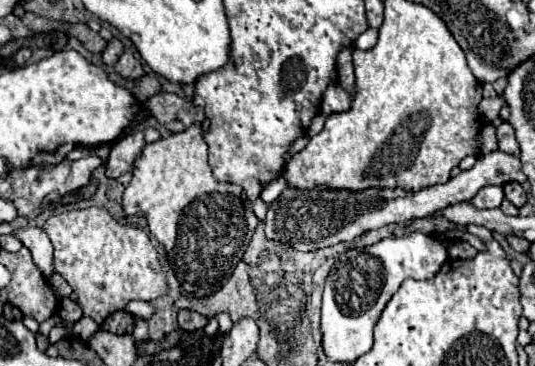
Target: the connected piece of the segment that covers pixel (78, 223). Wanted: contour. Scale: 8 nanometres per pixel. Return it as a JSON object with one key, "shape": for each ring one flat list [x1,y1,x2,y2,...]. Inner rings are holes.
{"shape":[[105,207,65,211,45,221,43,231,53,243,55,271,77,293,83,315,103,323,111,313,125,309,131,299,153,301,169,291,159,255,139,225,117,221]]}

